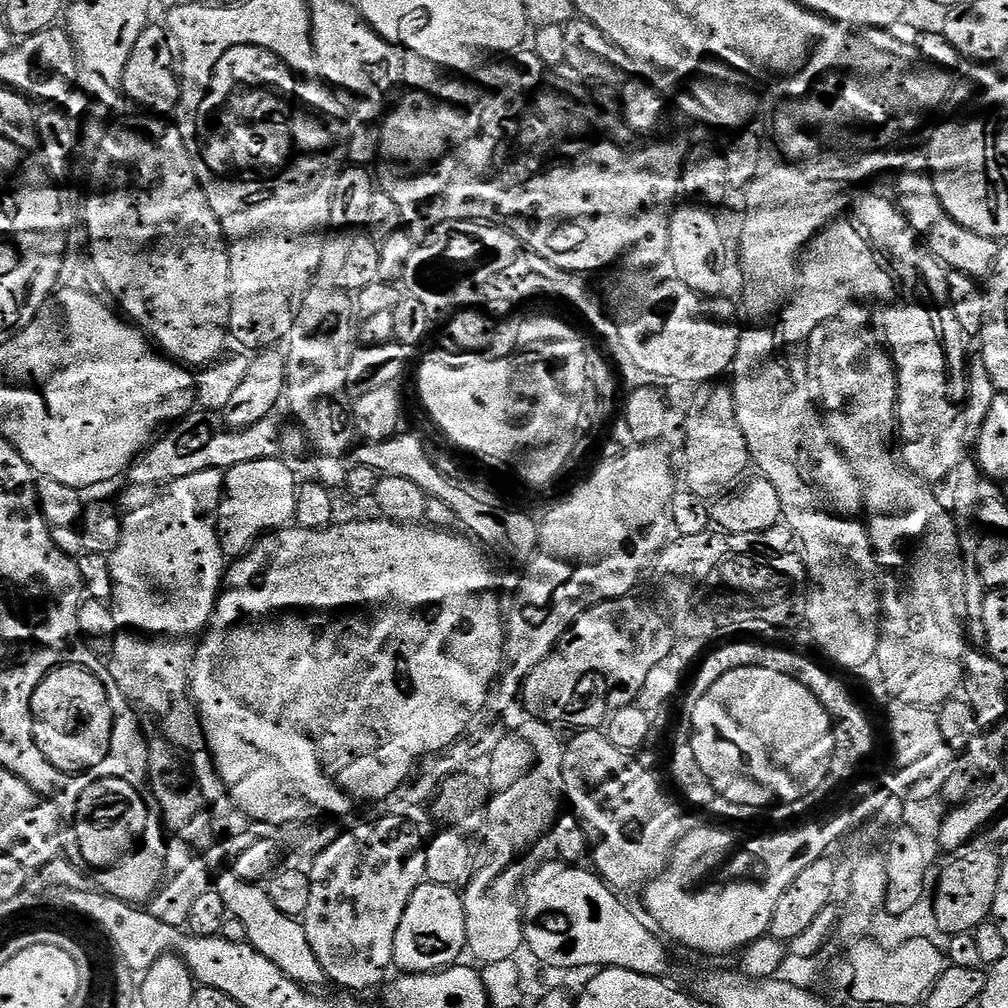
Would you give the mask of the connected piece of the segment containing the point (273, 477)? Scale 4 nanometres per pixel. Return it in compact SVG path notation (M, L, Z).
M255 460L242 462L224 472L224 497L216 512L216 529L220 532L220 545L225 557L239 558L255 546L261 536L289 527L296 519L296 490L298 479L292 473L293 465L283 460Z

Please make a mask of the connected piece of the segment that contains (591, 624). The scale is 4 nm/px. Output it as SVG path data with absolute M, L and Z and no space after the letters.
M637 598L607 600L587 608L576 619L572 629L564 635L555 650L542 662L542 666L534 669L534 674L526 678L522 693L522 708L534 720L542 720L545 724L559 725L559 720L569 724L572 730L596 730L609 719L613 709L625 708L637 699L650 670L658 663L665 661L674 652L678 637L667 615L655 612L648 604Z

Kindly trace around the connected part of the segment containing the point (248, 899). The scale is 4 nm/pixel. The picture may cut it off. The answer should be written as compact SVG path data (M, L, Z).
M231 874L218 875L214 880L214 891L222 897L229 917L242 922L246 930L246 941L251 944L262 958L270 958L286 978L303 984L309 990L319 989L320 983L325 983L326 977L318 958L314 958L314 950L310 950L310 938L306 938L303 923L295 916L282 914L274 902L270 902L267 887L260 884L251 884L242 878Z

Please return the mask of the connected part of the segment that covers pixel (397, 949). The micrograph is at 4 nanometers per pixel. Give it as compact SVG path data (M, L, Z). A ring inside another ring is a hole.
M427 882L418 886L406 906L406 914L402 914L402 922L398 922L398 934L394 934L393 965L404 974L422 974L423 972L440 972L443 968L453 967L456 960L466 952L466 914L464 913L463 895L455 888L447 888L441 884Z

